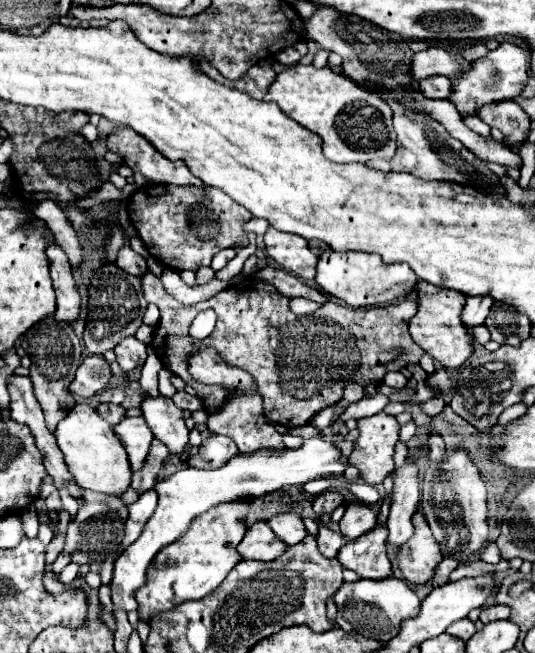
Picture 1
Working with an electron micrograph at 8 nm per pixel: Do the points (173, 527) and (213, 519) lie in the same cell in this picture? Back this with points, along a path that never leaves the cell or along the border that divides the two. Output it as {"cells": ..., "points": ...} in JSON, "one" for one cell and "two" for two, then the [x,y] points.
{"cells":"two","points":[[159,551],[168,546],[168,544],[173,544],[182,534],[185,534],[192,520],[196,519],[196,516],[215,508],[218,504],[234,501]]}

